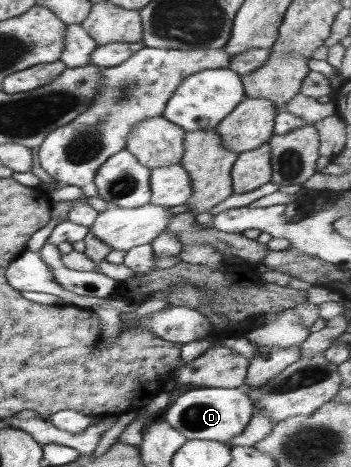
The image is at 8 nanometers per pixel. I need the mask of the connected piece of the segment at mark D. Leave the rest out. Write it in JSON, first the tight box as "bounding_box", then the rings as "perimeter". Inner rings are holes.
{"bounding_box":[165,386,254,443],"perimeter":[[[200,386],[191,389],[167,407],[165,420],[189,440],[216,440],[227,443],[239,436],[254,416],[254,401],[241,388],[209,388]]]}

